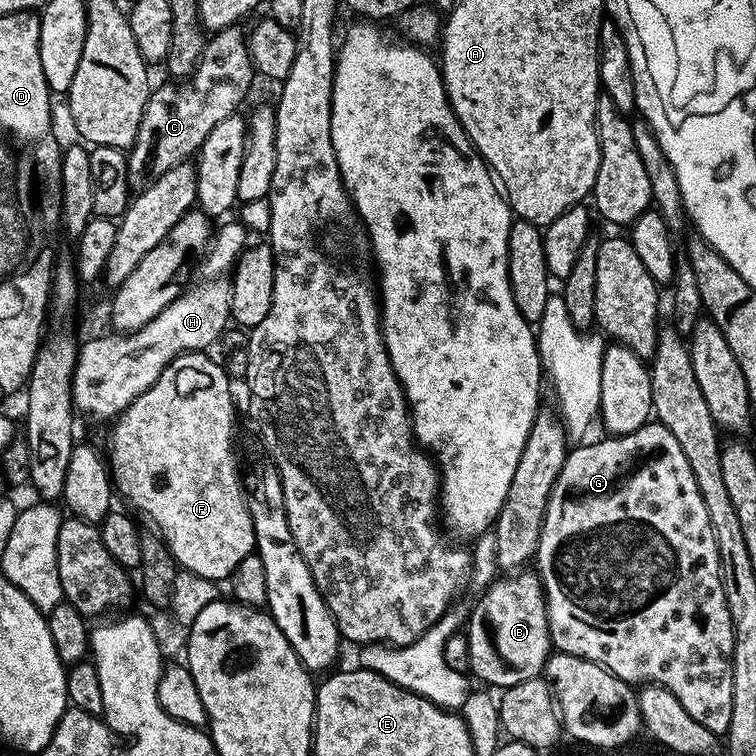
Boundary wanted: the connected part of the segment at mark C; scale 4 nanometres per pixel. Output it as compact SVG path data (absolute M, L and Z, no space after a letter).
M233 26L224 28L215 33L205 43L204 53L198 62L198 66L192 71L192 75L183 82L168 82L160 89L149 91L148 101L142 114L142 122L138 126L138 138L132 143L128 157L128 186L133 193L143 192L149 188L166 170L174 166L191 161L197 155L206 142L206 134L222 122L222 118L230 118L237 115L240 103L248 96L248 87L252 84L254 69L252 67L252 56L248 52L248 42L245 33L239 32L240 28Z

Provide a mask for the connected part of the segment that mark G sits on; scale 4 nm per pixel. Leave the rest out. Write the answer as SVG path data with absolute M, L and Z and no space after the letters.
M659 422L646 423L625 436L609 435L604 439L608 440L600 440L597 444L584 442L569 451L562 466L562 474L558 474L558 482L554 482L554 490L546 506L542 534L534 557L534 568L544 586L544 601L548 603L548 625L552 635L552 647L556 652L593 660L627 684L633 686L658 684L670 690L670 694L674 694L674 698L682 702L686 714L690 714L694 722L702 722L702 726L706 726L706 730L711 732L727 733L732 701L734 630L730 622L730 610L726 606L726 594L722 590L720 581L718 546L714 542L710 514L706 514L706 502L702 502L702 494L698 494L698 482L694 482L694 470L690 470L690 462L686 462L686 454L682 454L674 434L670 434L670 430L666 430L666 426L662 426Z

